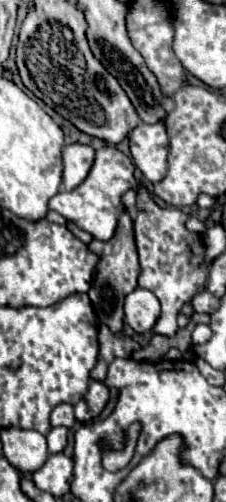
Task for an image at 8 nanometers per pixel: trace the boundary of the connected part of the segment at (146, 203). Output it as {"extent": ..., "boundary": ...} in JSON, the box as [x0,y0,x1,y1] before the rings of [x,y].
{"extent":[134,184,210,336],"boundary":[[[142,184],[136,190],[136,208],[138,214],[134,218],[134,234],[142,268],[138,286],[154,292],[154,296],[162,304],[162,314],[154,326],[154,332],[162,336],[174,336],[178,330],[176,316],[180,308],[190,302],[196,292],[202,292],[206,288],[210,264],[206,262],[200,234],[186,228],[186,220],[190,214],[178,208],[160,208]]]}

